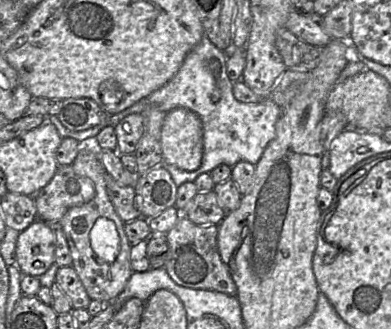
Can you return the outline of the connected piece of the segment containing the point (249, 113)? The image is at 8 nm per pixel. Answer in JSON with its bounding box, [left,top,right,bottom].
[47,35,283,187]

